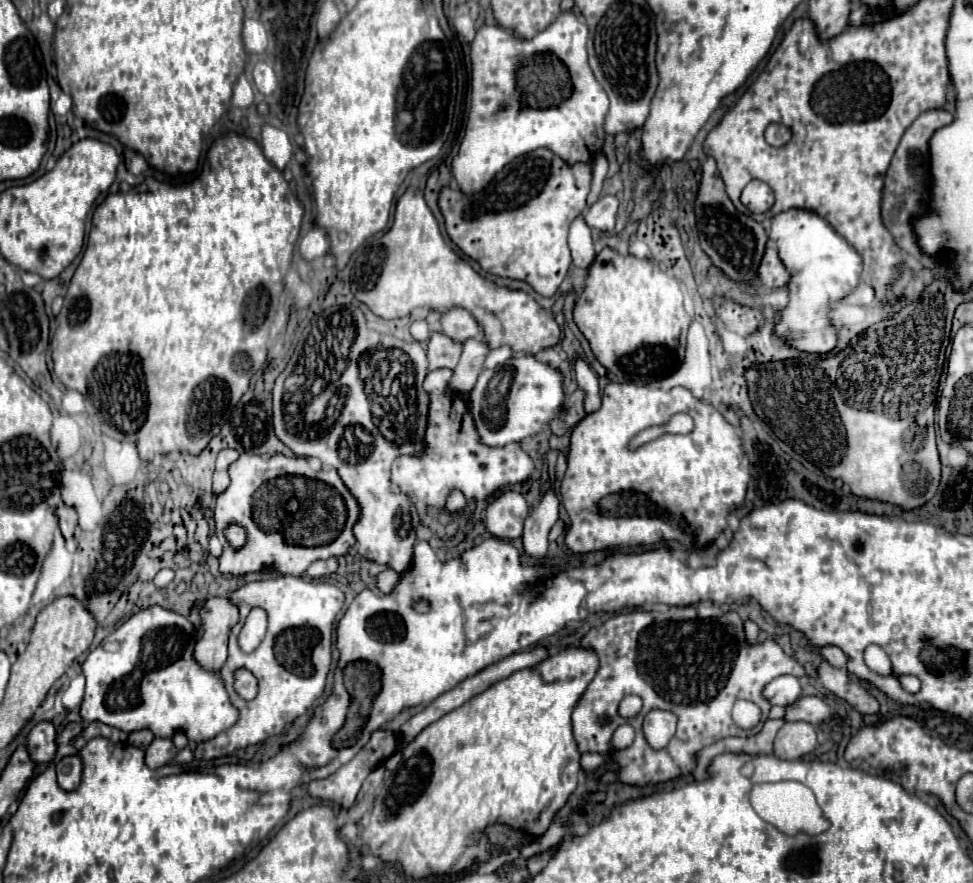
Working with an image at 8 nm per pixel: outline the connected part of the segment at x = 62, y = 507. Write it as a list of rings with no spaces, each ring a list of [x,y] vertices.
[[[60,502],[58,508],[56,508],[56,516],[58,516],[58,520],[60,520],[60,528],[62,528],[64,538],[72,538],[74,528],[76,528],[76,522],[78,522],[76,510],[70,508],[70,506],[66,506],[64,502]]]

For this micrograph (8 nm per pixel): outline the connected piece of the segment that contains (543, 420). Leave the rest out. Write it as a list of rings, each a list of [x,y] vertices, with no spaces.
[[[534,356],[510,358],[502,366],[484,370],[470,392],[470,414],[480,442],[486,446],[506,446],[536,434],[548,424],[564,404],[562,374]]]

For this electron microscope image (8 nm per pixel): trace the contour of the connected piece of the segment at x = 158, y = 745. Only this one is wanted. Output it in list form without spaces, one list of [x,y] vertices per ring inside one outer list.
[[[154,738],[152,744],[146,748],[146,766],[148,768],[160,768],[166,762],[170,762],[176,754],[176,748],[170,738]]]

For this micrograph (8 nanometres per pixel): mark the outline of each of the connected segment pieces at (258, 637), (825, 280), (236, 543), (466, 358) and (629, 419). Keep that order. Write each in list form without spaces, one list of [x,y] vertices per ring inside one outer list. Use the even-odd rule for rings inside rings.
[[[256,606],[250,610],[240,634],[238,634],[238,644],[240,644],[240,650],[242,652],[252,652],[260,646],[260,642],[264,640],[266,636],[266,610]]]
[[[792,208],[780,212],[772,218],[770,224],[770,240],[776,242],[780,258],[790,272],[790,302],[782,310],[776,332],[788,342],[804,352],[826,354],[836,346],[836,328],[828,320],[828,310],[834,302],[842,300],[850,294],[860,282],[862,258],[848,246],[832,226],[820,218],[816,212]]]
[[[228,526],[228,528],[224,530],[224,534],[226,534],[226,538],[228,538],[228,542],[230,542],[230,546],[232,546],[234,550],[240,550],[240,548],[246,546],[248,534],[246,534],[246,530],[244,530],[242,526],[236,526],[236,534],[232,532],[232,526]]]
[[[468,340],[464,344],[464,352],[460,356],[458,366],[450,378],[450,390],[470,390],[476,382],[476,376],[482,368],[484,356],[488,354],[488,346],[482,340]]]
[[[672,374],[662,380],[646,382],[644,386],[610,382],[602,392],[602,406],[584,416],[580,426],[572,430],[566,476],[560,492],[570,520],[564,542],[572,552],[586,554],[612,546],[654,544],[658,540],[678,540],[688,548],[698,548],[698,544],[710,544],[726,528],[728,512],[744,504],[750,474],[740,438],[710,402],[696,398],[682,386],[672,386],[670,378]],[[676,412],[686,412],[694,418],[694,430],[690,434],[664,434],[640,446],[636,452],[626,448],[636,432],[654,424],[666,424]]]

